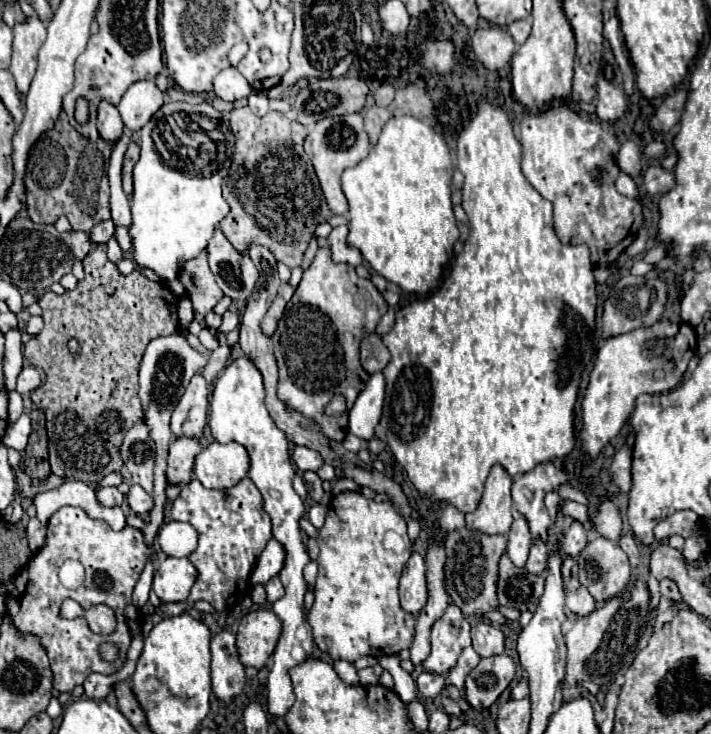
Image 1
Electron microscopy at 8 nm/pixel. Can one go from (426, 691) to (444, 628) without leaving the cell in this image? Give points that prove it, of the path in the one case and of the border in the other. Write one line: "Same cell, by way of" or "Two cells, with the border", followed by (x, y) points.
Two cells, with the border (423, 670), (431, 673), (436, 673), (437, 675), (446, 676)

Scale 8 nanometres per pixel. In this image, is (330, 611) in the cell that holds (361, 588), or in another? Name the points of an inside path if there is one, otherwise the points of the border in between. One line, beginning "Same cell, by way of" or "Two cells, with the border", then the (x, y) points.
Same cell, by way of (352, 599)

